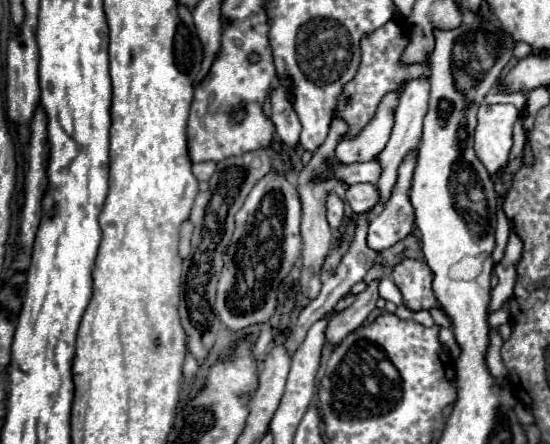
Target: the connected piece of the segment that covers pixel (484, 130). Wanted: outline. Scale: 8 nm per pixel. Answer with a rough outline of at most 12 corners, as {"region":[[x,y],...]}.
{"region":[[513,105],[479,107],[475,153],[489,175],[509,157]]}

